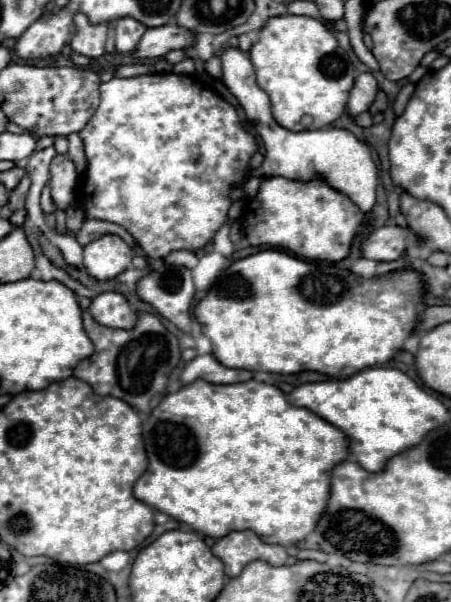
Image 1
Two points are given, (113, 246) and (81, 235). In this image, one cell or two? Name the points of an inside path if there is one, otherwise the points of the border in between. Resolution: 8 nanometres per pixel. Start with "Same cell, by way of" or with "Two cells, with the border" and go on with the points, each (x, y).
Two cells, with the border (84, 248), (91, 241), (95, 241), (95, 239), (106, 234), (118, 235), (123, 241), (132, 246)

